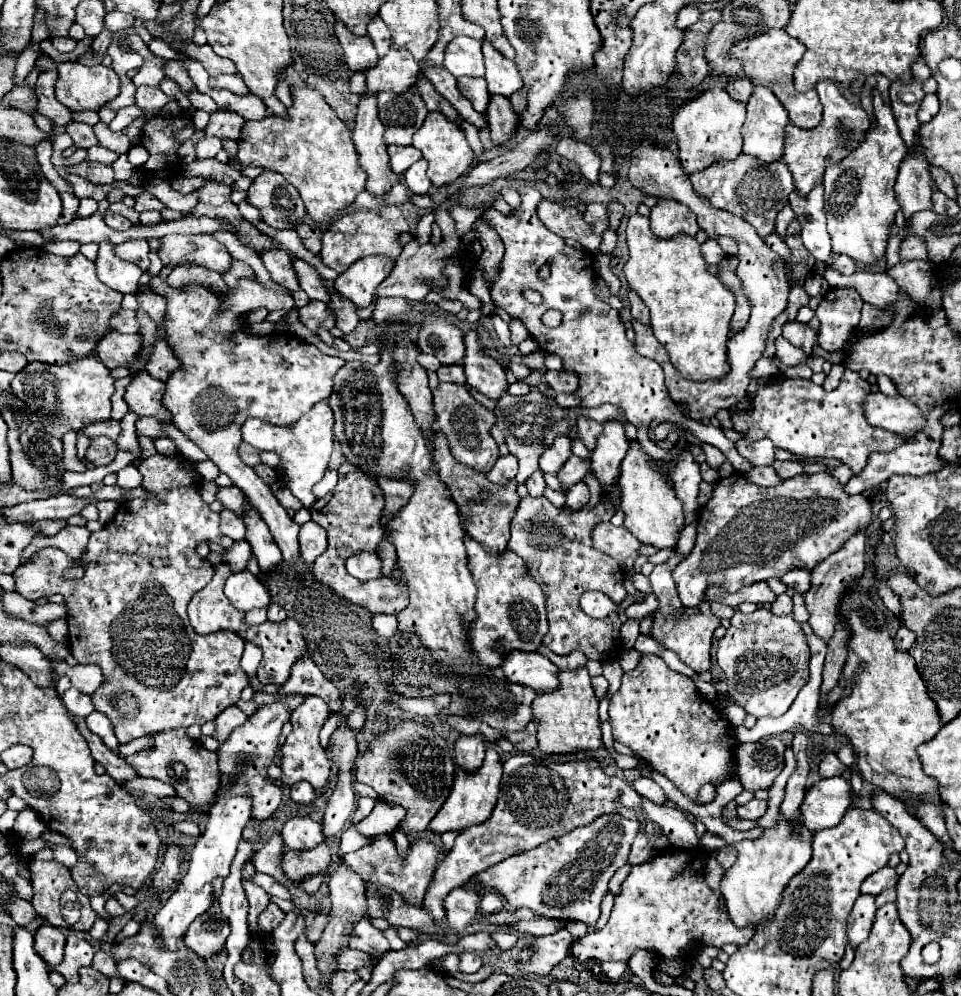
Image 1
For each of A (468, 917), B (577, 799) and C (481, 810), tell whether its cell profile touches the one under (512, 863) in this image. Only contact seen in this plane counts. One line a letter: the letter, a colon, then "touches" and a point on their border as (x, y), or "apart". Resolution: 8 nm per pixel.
A: touches (471, 890)
B: touches (546, 841)
C: apart

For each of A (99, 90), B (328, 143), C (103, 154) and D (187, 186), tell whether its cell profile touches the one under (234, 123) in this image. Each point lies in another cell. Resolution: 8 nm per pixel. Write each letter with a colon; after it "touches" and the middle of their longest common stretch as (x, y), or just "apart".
A: apart
B: touches (241, 130)
C: apart
D: apart

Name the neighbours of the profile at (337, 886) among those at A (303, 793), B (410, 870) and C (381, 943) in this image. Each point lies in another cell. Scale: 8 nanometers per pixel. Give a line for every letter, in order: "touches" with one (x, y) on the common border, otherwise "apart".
A: apart
B: touches (354, 872)
C: touches (352, 928)

